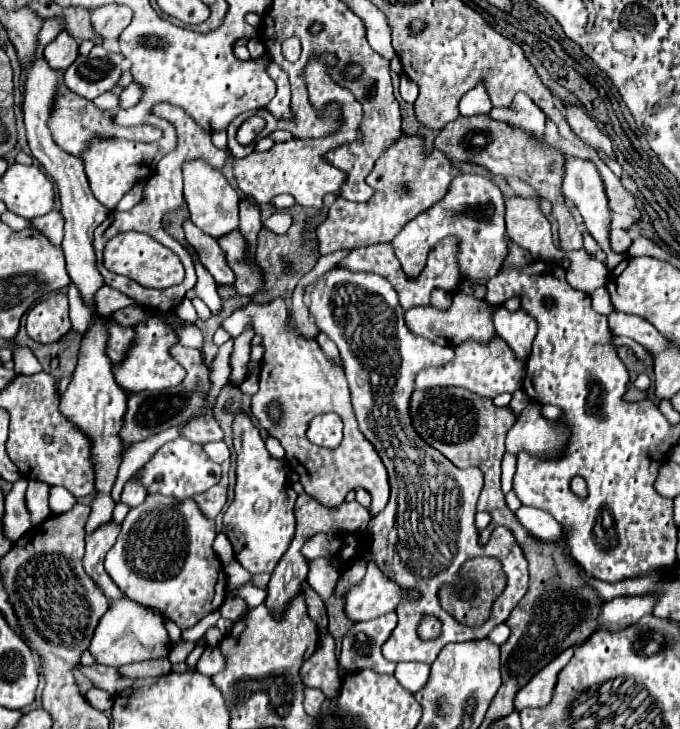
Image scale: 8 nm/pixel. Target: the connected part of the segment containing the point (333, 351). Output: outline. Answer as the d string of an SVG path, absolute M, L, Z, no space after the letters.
M318 334L318 342L320 342L322 350L324 350L330 358L334 358L334 360L340 364L340 356L338 356L338 348L336 348L336 344L334 344L330 338L326 338L326 334Z

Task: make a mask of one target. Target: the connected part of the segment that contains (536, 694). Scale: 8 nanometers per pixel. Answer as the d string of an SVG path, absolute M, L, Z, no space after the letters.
M576 646L574 648L570 648L570 650L564 650L554 662L550 662L546 668L542 668L526 686L522 686L520 690L518 690L518 694L516 694L516 698L514 698L514 710L522 710L522 708L542 708L542 706L546 706L550 700L552 700L552 692L554 692L554 686L556 686L556 680L558 680L558 674L560 674L560 670L568 664L568 660L572 658L572 650L576 650Z

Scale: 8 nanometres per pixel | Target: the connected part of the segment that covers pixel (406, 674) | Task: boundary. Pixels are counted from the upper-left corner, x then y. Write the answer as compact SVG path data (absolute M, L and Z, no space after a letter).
M400 662L394 672L398 682L410 692L418 692L426 684L428 674L430 674L430 664L424 662Z

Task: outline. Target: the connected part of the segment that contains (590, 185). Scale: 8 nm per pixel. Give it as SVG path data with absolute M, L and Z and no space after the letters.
M566 158L566 172L564 172L564 184L562 184L562 192L566 198L570 198L578 212L582 214L584 218L584 224L588 228L588 232L592 234L592 238L600 244L600 248L604 250L606 254L606 268L612 270L614 266L618 266L618 262L624 258L622 254L616 254L612 248L610 248L610 208L608 208L608 196L606 196L606 190L604 190L604 182L602 182L602 176L598 172L598 168L592 164L592 162L586 162L582 158Z

